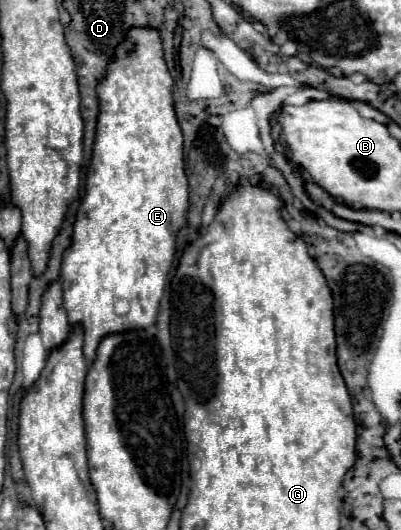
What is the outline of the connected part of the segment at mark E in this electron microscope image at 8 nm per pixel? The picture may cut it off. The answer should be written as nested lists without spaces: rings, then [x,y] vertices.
[[[135,27],[131,31],[131,43],[135,43],[135,51],[131,55],[119,55],[111,67],[107,67],[107,79],[99,83],[99,117],[97,117],[97,129],[95,129],[95,143],[93,143],[93,157],[89,163],[87,179],[85,179],[85,195],[81,199],[81,205],[77,209],[77,217],[73,223],[73,235],[71,235],[71,245],[67,247],[63,255],[63,265],[61,265],[61,285],[63,285],[63,307],[67,311],[67,317],[71,325],[81,323],[85,331],[85,345],[83,353],[87,361],[91,363],[95,357],[95,349],[101,341],[101,337],[125,329],[145,329],[155,323],[157,319],[157,309],[159,301],[163,295],[165,279],[167,273],[173,265],[173,255],[175,255],[175,235],[181,225],[185,225],[185,211],[187,211],[187,197],[189,197],[189,183],[185,175],[185,161],[183,161],[183,131],[177,121],[175,113],[175,101],[173,101],[173,79],[169,75],[165,57],[163,57],[163,43],[161,43],[161,31],[155,27]]]

